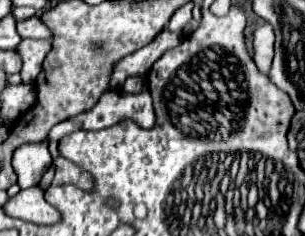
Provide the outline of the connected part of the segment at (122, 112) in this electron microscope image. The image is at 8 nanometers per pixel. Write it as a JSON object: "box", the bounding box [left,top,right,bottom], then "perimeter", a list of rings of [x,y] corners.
{"box":[49,89,155,141],"perimeter":[[[123,89],[105,91],[93,109],[57,123],[51,129],[49,139],[59,141],[61,137],[65,137],[77,129],[87,129],[87,131],[105,129],[123,119],[132,119],[143,129],[151,129],[155,125],[151,97],[147,93],[125,93]]]}

